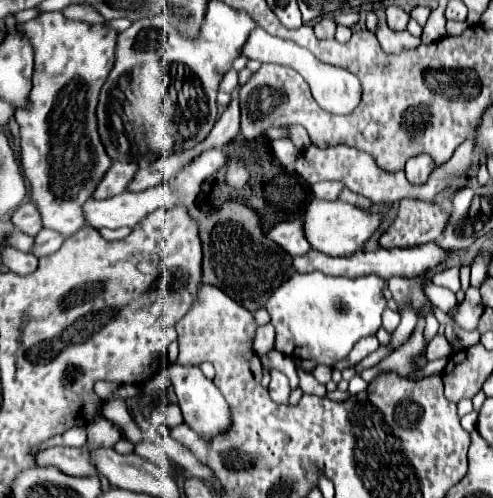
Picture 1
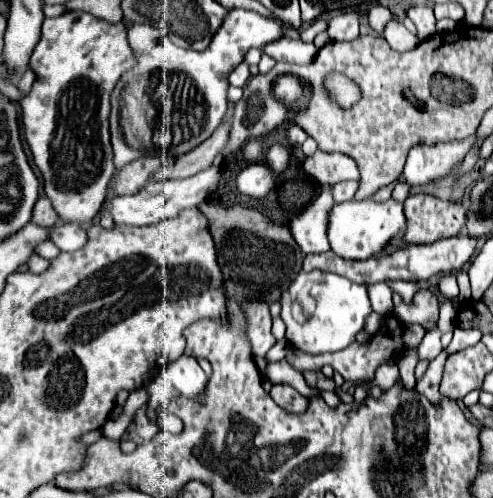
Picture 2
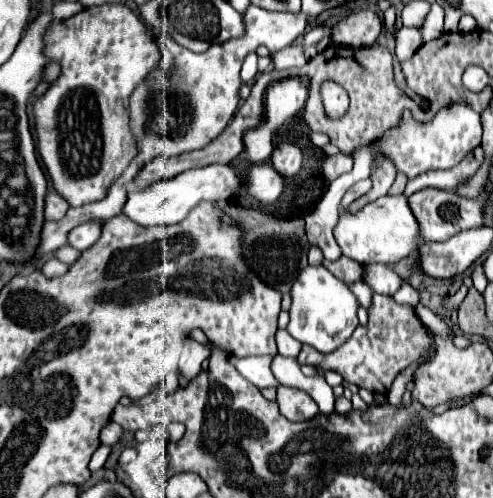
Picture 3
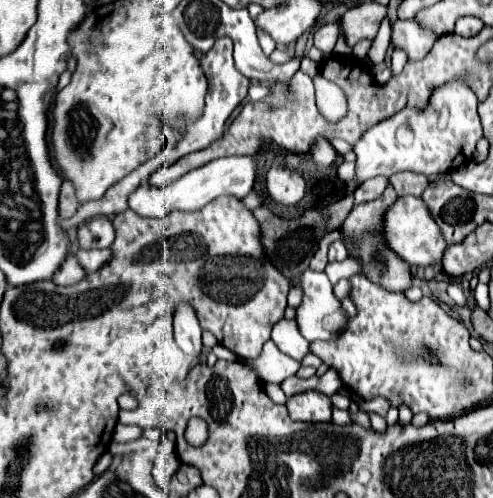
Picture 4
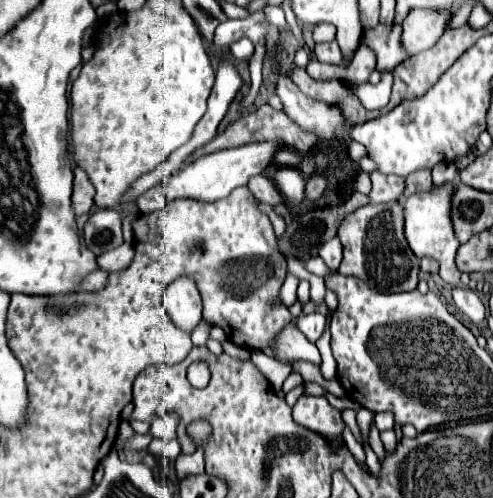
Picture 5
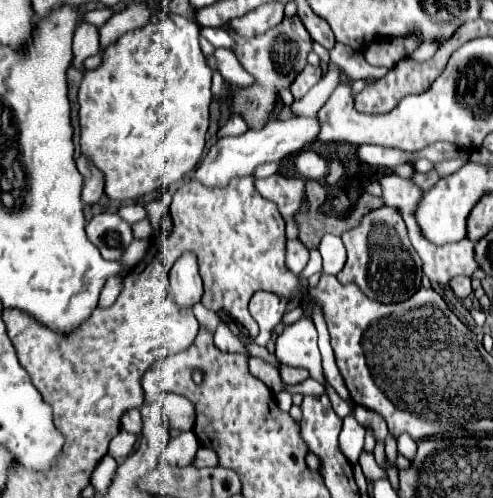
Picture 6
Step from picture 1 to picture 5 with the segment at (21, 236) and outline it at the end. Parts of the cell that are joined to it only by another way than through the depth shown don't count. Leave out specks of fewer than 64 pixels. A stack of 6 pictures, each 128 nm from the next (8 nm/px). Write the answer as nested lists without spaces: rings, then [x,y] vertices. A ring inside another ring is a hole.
[[[124,242],[120,248],[112,250],[112,252],[104,252],[100,254],[100,268],[104,268],[106,272],[118,272],[130,266],[132,258],[134,258],[136,250],[132,242]]]

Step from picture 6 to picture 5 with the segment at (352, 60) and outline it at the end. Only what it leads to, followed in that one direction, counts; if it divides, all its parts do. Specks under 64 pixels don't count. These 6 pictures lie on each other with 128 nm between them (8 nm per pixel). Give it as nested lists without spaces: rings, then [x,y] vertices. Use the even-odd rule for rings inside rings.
[[[379,23],[375,28],[366,30],[362,37],[362,43],[366,44],[371,50],[374,51],[377,58],[376,69],[380,72],[388,72],[392,70],[396,64],[400,64],[402,60],[408,58],[408,54],[402,50],[400,46],[400,24],[392,24],[392,26],[386,26],[386,24]],[[336,40],[326,42],[326,44],[316,44],[314,56],[320,62],[330,62],[330,64],[344,66],[344,54],[342,54],[342,50],[340,50],[340,46],[338,46]]]

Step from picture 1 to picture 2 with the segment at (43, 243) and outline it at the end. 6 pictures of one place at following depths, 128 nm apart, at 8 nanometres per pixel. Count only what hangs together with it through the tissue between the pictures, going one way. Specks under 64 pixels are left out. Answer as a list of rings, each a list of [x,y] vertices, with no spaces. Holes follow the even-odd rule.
[[[64,224],[62,228],[56,228],[52,232],[52,242],[62,252],[74,252],[74,250],[80,250],[86,246],[88,236],[80,224]]]

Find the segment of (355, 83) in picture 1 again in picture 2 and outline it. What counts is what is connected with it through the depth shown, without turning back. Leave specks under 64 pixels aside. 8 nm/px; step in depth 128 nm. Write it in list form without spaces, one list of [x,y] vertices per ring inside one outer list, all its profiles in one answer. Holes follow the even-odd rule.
[[[284,38],[284,40],[276,40],[276,44],[268,44],[268,48],[262,48],[262,52],[266,52],[278,62],[310,64],[314,60],[316,48],[314,44],[304,44],[294,38]],[[328,74],[325,82],[325,88],[328,88],[330,96],[344,108],[350,108],[358,98],[360,98],[360,90],[352,84],[352,80],[348,80],[346,76],[340,74]]]

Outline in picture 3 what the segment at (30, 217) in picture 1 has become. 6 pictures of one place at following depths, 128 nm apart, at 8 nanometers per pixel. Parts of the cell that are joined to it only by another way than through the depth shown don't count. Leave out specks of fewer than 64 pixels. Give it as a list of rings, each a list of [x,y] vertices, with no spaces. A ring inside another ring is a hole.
[[[56,190],[48,192],[48,196],[46,196],[46,210],[44,210],[46,220],[60,220],[68,212],[68,208],[70,208],[70,204]]]

